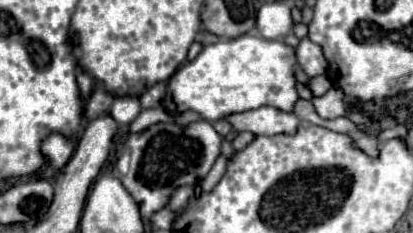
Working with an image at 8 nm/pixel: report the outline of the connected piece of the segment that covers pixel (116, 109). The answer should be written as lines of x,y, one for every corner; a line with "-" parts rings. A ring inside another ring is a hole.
119,96
115,98
113,106
111,106
111,116
119,122
119,124
129,124
133,122
141,112
141,104
137,98
131,96

